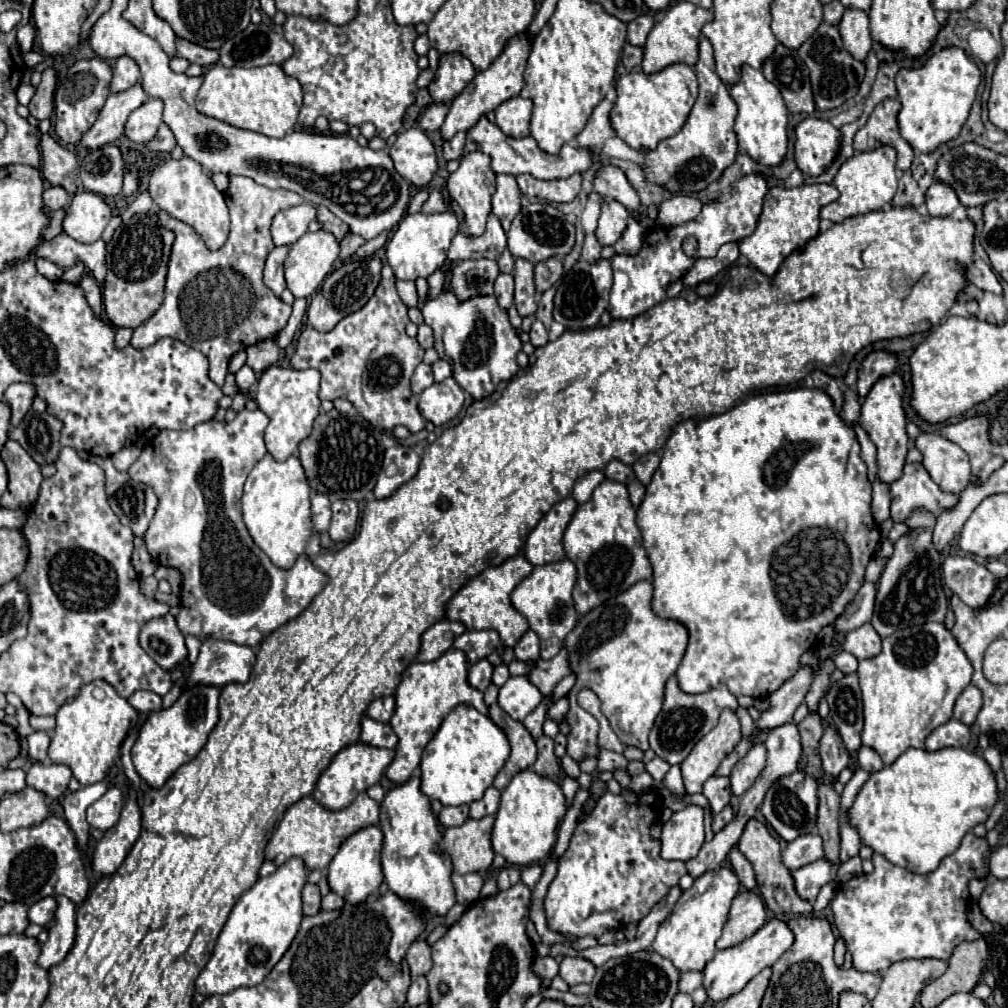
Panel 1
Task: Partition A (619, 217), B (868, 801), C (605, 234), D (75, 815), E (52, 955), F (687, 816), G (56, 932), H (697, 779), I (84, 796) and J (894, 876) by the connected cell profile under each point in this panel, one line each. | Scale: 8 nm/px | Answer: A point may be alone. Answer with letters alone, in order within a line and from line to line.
A C
B
D I
E G
F
H
J

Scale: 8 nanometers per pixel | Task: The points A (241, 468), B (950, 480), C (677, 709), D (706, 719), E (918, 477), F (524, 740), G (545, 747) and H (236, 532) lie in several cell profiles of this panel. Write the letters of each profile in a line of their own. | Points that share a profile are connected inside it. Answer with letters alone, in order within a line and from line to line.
A H
B
C D
E
F
G

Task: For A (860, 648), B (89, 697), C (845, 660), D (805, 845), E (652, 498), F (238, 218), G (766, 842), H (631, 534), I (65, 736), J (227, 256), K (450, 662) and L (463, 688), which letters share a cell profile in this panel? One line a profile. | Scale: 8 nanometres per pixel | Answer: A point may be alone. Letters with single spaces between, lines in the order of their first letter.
A
B I
C
D
E
F J
G
H
K L

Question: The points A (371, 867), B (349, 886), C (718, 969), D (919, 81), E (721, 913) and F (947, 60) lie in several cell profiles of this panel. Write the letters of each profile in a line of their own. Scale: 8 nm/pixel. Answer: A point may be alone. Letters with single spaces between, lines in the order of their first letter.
A B
C
D F
E

